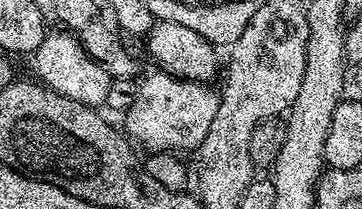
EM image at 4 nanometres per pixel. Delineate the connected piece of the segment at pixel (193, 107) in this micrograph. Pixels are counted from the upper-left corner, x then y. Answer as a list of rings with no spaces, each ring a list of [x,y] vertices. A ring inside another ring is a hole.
[[[155,71],[143,82],[139,82],[134,99],[134,107],[123,114],[123,128],[127,136],[144,151],[167,153],[180,149],[199,150],[210,122],[218,112],[219,92],[208,83],[183,81],[181,77],[171,77],[169,73]],[[128,128],[128,129],[127,129]],[[140,144],[140,145],[139,145]]]

